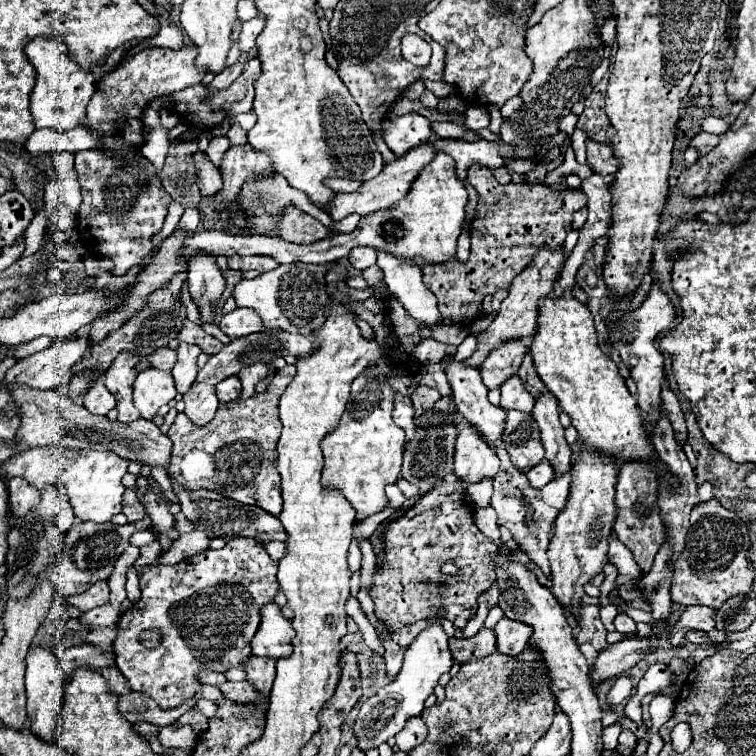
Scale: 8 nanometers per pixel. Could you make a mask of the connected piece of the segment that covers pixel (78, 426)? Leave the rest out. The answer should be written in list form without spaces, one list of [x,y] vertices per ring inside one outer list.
[[[19,386],[15,390],[15,402],[19,402],[21,410],[21,430],[19,430],[19,446],[35,448],[35,446],[63,446],[63,448],[89,448],[89,450],[111,450],[121,458],[143,460],[145,464],[159,466],[167,464],[173,442],[169,436],[161,434],[161,430],[145,418],[133,420],[129,424],[119,424],[117,420],[109,420],[107,416],[95,416],[85,410],[85,406],[73,404],[65,394],[57,390],[37,392],[27,386]]]

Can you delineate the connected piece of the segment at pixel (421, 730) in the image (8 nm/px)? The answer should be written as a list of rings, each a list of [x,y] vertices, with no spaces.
[[[419,716],[409,718],[407,724],[403,726],[403,730],[395,736],[397,748],[403,750],[403,752],[407,752],[407,750],[415,748],[419,742],[423,742],[423,736],[427,736],[427,726],[425,726],[425,722],[423,722]]]

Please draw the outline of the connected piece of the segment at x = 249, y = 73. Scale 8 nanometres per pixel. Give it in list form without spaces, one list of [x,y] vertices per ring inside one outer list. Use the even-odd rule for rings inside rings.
[[[251,58],[245,64],[243,74],[227,88],[227,90],[215,90],[215,92],[207,92],[205,84],[195,84],[191,88],[185,88],[181,92],[173,92],[171,96],[159,96],[153,98],[147,108],[151,110],[161,110],[161,108],[177,108],[177,114],[181,116],[181,120],[189,126],[201,126],[201,128],[213,128],[217,126],[223,118],[239,114],[239,112],[251,112],[251,104],[253,104],[253,84],[261,74],[261,62],[259,58]]]

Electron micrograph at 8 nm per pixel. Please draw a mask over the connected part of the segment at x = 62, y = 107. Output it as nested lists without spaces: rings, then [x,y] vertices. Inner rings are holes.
[[[55,36],[31,40],[25,48],[25,54],[37,72],[37,84],[31,94],[31,116],[35,128],[53,128],[67,132],[83,126],[81,118],[85,118],[85,108],[95,94],[93,74],[89,70],[81,70],[75,62],[71,62],[67,48]]]

